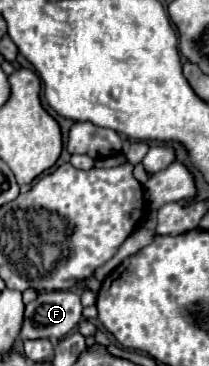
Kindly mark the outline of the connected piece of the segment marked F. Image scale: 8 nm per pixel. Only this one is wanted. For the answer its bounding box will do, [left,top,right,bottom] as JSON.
[20,291,82,341]

